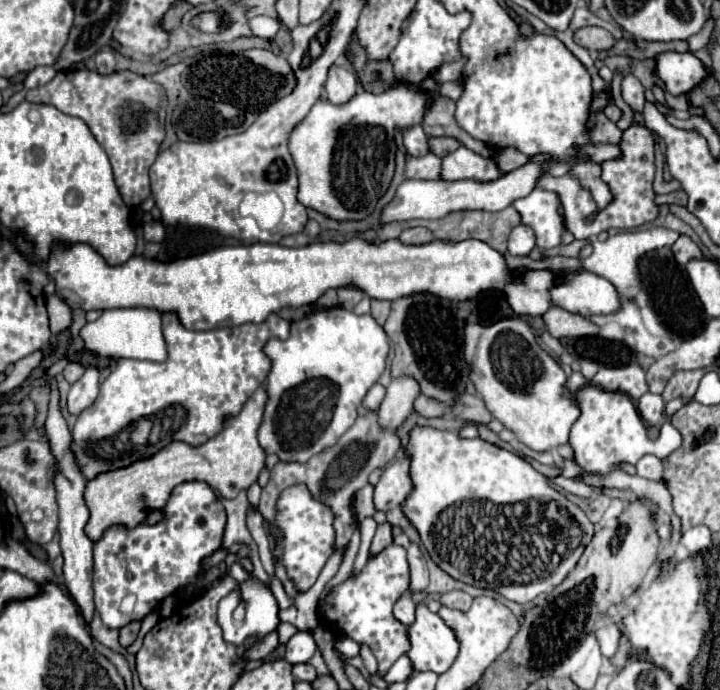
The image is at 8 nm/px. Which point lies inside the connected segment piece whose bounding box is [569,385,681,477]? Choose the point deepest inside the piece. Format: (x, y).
(609, 431)

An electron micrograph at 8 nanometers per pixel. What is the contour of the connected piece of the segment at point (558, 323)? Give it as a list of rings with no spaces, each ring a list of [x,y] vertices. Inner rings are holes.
[[[551,307],[543,315],[547,331],[561,339],[561,337],[585,337],[585,335],[595,335],[599,331],[597,325],[593,325],[587,317],[581,315],[571,315],[569,311],[563,311],[561,307]]]

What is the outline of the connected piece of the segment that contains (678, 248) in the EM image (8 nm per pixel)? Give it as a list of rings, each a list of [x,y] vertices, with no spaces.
[[[681,235],[673,245],[671,245],[671,251],[673,251],[673,257],[675,257],[675,261],[683,267],[689,259],[693,259],[693,257],[699,257],[699,259],[703,259],[703,255],[701,255],[701,251],[699,251],[699,247],[687,237],[687,235]]]

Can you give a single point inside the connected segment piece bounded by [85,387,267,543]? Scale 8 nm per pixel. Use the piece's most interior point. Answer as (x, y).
(230, 462)

